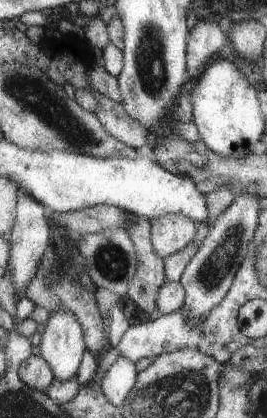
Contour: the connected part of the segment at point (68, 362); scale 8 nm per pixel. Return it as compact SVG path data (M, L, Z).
M58 308L51 311L47 321L44 333L40 341L40 356L42 356L49 364L54 377L59 380L66 381L74 375L81 367L82 355L88 349L84 345L85 334L83 327L76 317L75 313L64 308Z

